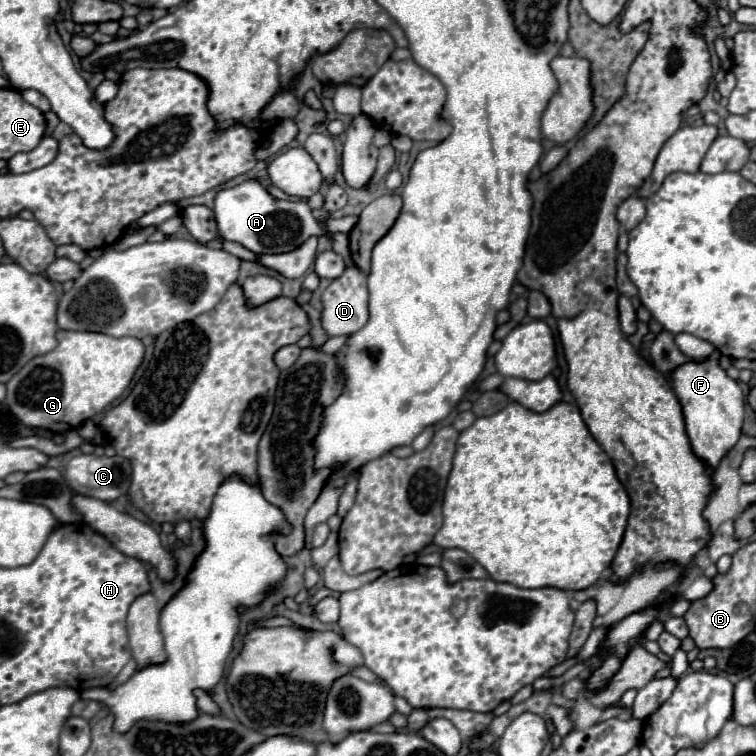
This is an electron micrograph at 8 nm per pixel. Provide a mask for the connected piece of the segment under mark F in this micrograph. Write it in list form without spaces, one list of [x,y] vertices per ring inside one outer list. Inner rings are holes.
[[[721,352],[709,354],[705,360],[689,364],[681,364],[677,372],[673,372],[673,390],[683,406],[687,436],[691,440],[693,452],[711,468],[719,466],[719,460],[735,446],[741,436],[743,426],[743,406],[745,398],[735,380],[731,380],[725,370],[717,364]]]

